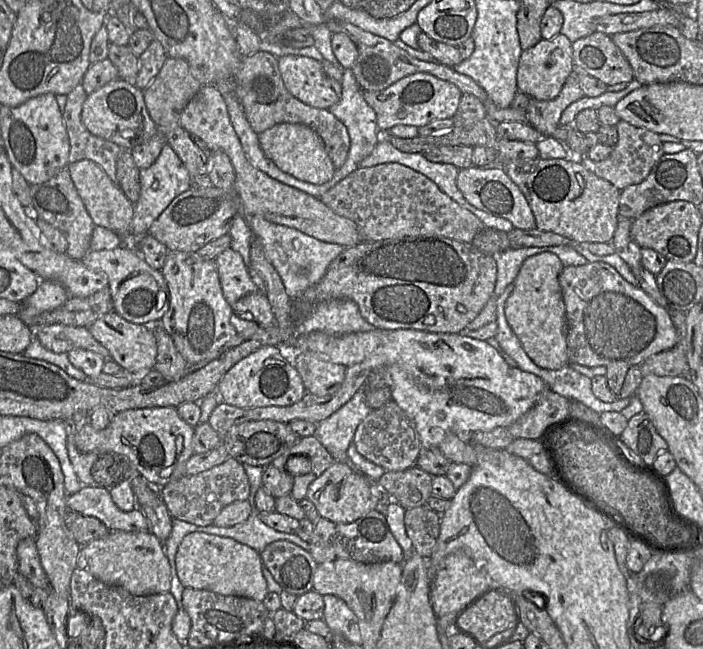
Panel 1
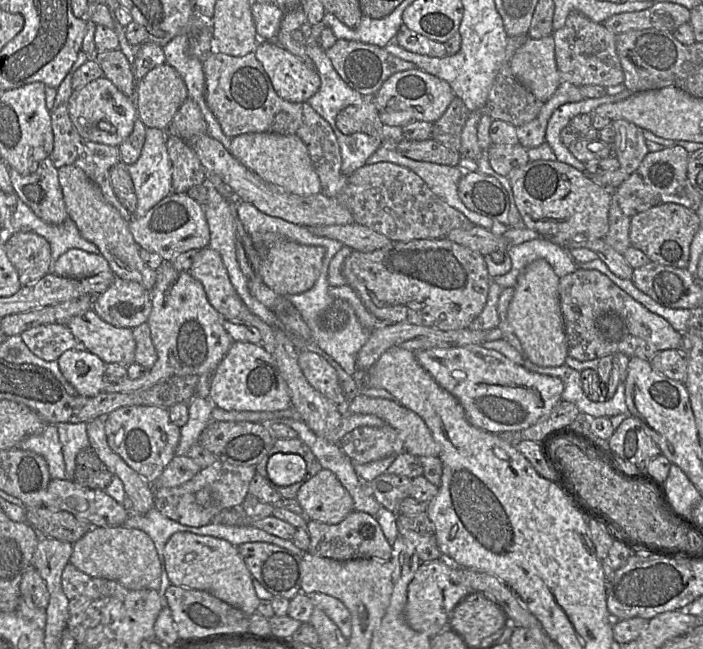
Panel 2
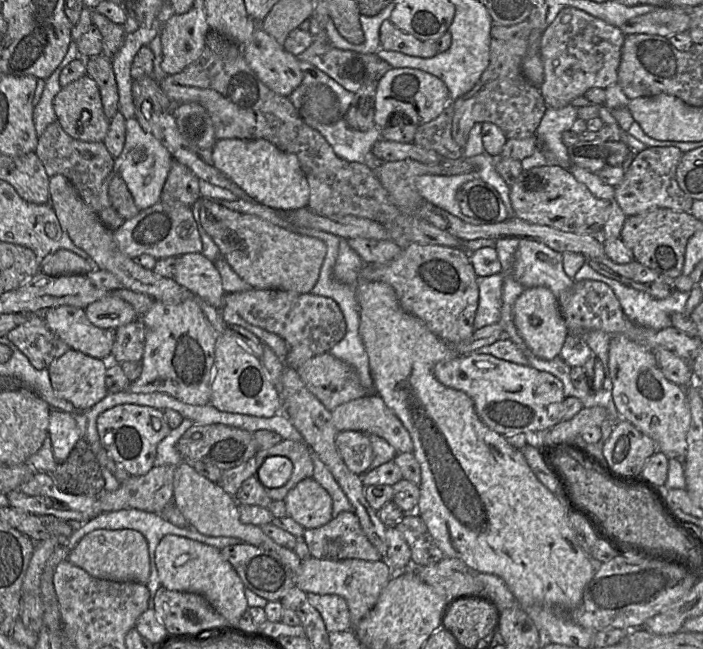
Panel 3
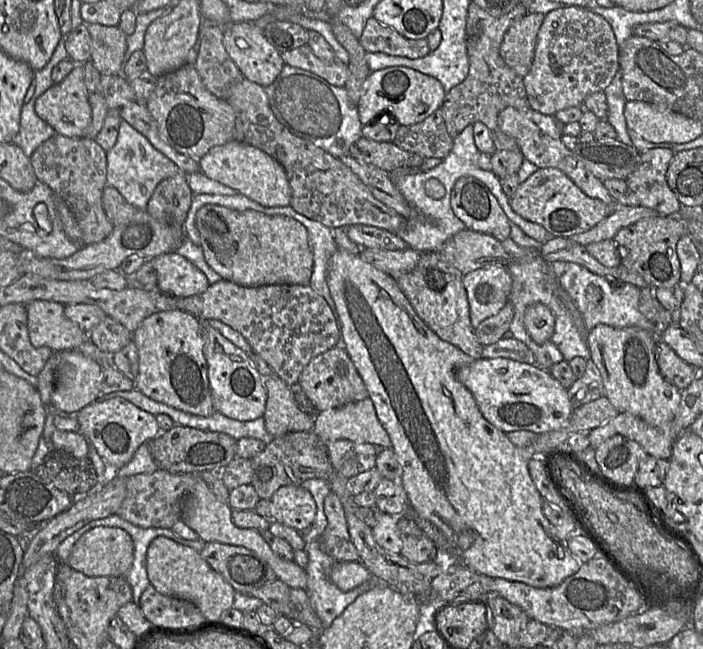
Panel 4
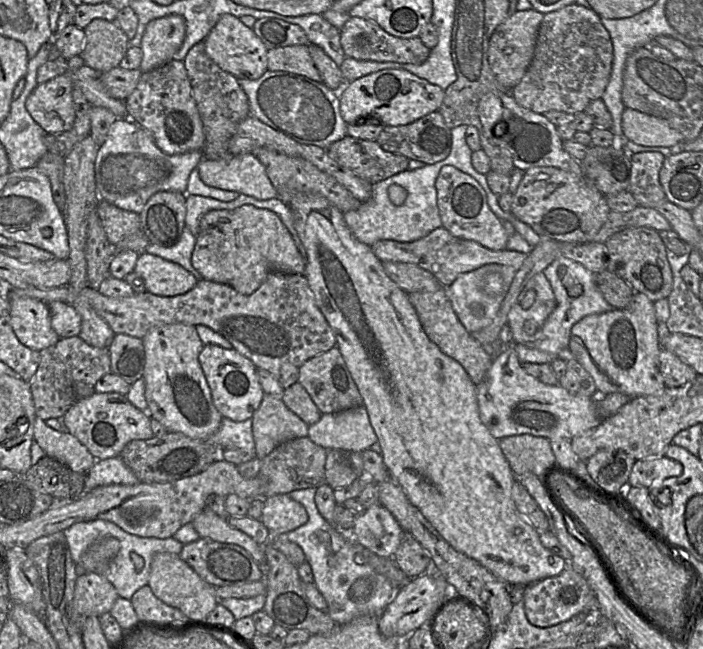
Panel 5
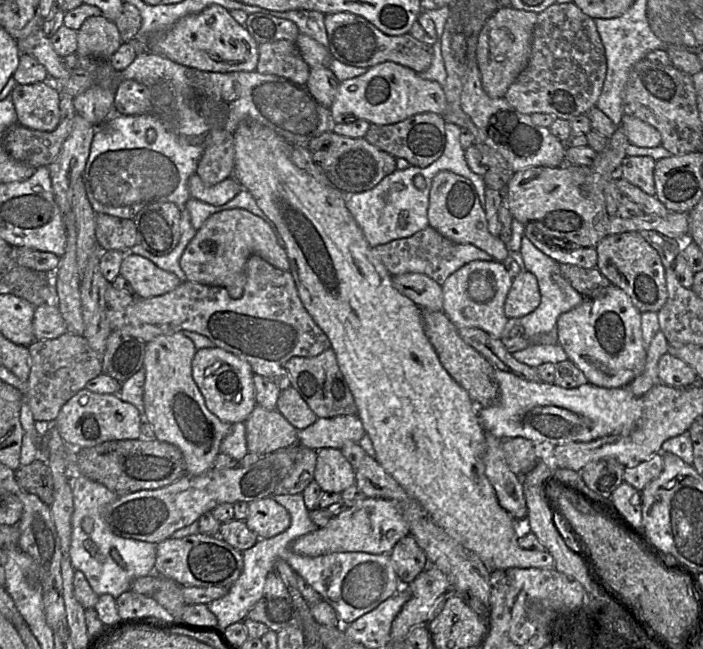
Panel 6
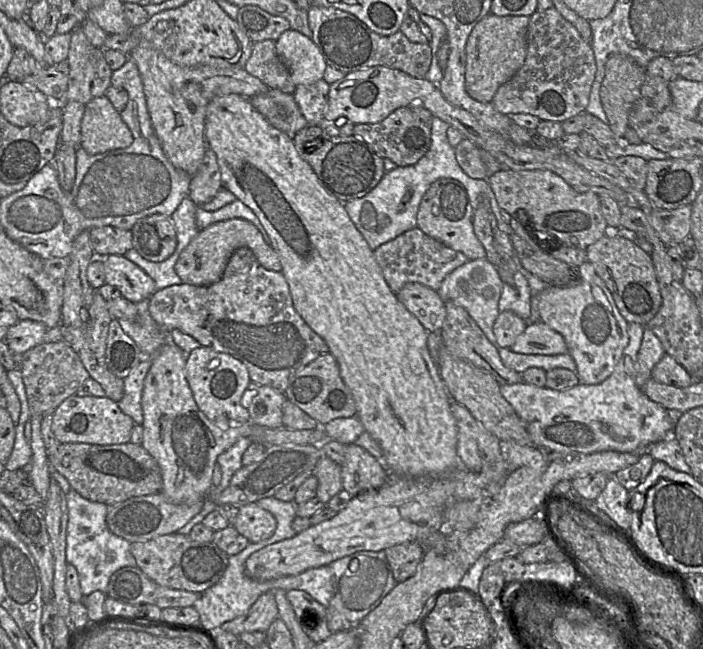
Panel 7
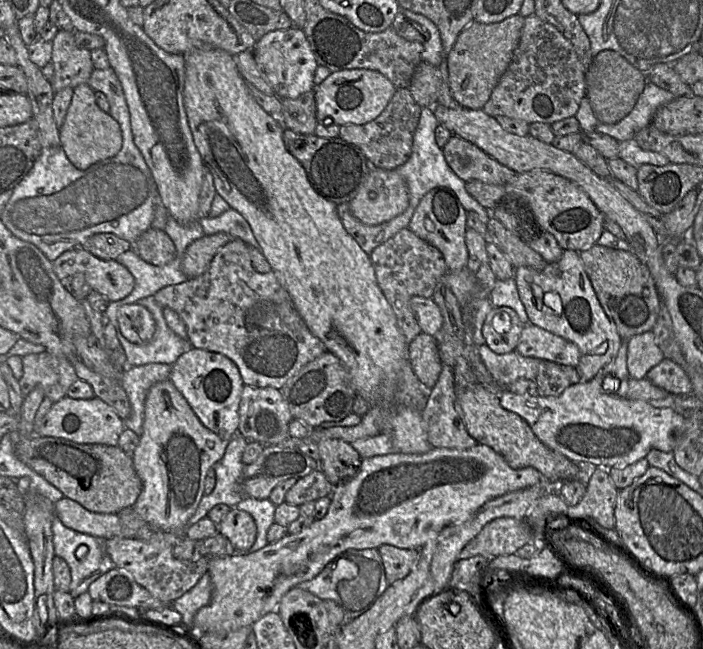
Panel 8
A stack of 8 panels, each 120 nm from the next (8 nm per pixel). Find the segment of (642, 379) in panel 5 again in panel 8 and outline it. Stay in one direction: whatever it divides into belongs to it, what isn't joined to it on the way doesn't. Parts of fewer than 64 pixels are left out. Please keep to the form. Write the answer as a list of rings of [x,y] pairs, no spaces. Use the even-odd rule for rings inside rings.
[[[564,250],[561,257],[537,271],[529,267],[515,268],[519,298],[528,323],[559,336],[578,348],[580,359],[576,370],[581,381],[590,381],[616,356],[621,338],[601,307],[579,252]]]

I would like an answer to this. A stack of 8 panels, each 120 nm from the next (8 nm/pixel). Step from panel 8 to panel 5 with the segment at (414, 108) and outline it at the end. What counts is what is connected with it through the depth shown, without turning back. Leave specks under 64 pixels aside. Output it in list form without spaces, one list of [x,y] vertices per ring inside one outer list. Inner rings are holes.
[[[439,111],[431,112],[409,124],[385,126],[376,142],[386,151],[403,155],[424,164],[434,164],[445,159],[451,150],[451,130]]]

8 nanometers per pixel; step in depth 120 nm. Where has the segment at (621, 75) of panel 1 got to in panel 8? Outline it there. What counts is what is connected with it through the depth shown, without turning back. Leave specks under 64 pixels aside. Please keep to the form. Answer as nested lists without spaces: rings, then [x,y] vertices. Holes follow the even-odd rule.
[[[532,14],[525,17],[521,37],[513,58],[482,110],[493,117],[506,116],[525,121],[528,124],[545,123],[551,125],[575,116],[585,96],[586,69],[580,62],[572,44],[556,27]]]

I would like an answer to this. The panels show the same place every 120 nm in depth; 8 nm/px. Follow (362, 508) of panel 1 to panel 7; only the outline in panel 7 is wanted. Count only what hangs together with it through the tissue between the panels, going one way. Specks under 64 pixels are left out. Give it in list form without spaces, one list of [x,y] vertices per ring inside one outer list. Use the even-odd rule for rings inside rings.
[[[253,502],[239,507],[239,513],[230,525],[250,543],[258,543],[274,534],[277,521],[271,512]]]

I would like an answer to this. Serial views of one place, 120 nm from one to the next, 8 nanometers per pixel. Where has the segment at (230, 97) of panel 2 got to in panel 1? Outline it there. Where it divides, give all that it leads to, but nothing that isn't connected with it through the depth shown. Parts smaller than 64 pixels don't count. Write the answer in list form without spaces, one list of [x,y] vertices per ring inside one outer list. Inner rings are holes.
[[[265,51],[243,57],[232,77],[232,90],[240,102],[244,114],[257,134],[281,123],[303,124],[313,129],[323,141],[325,149],[336,170],[340,169],[349,152],[350,137],[347,127],[328,109],[307,105],[294,97],[285,87],[281,77],[278,58]]]

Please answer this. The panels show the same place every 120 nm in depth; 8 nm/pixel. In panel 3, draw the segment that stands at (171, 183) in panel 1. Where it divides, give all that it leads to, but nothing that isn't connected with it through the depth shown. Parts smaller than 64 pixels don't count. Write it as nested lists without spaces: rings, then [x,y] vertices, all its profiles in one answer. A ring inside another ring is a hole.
[[[136,118],[126,120],[126,139],[121,154],[114,160],[114,172],[125,181],[138,210],[144,210],[160,200],[163,185],[171,168],[173,157],[169,151],[150,133],[146,132]]]

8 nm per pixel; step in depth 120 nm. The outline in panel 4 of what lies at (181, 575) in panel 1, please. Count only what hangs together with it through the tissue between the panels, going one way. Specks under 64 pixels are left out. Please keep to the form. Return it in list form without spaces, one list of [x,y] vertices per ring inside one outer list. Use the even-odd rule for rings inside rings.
[[[158,537],[152,541],[147,551],[147,572],[150,584],[165,596],[177,597],[194,603],[207,620],[218,620],[222,614],[233,608],[235,589],[213,570],[210,565],[201,557],[200,553],[188,546],[181,545],[169,538]]]

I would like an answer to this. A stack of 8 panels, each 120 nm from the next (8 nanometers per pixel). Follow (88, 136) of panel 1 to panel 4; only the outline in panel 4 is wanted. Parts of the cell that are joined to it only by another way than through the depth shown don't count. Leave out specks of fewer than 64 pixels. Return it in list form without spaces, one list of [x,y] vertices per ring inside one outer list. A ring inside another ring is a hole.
[[[55,133],[34,151],[30,159],[38,180],[48,185],[72,210],[82,232],[83,245],[101,242],[112,233],[114,226],[102,204],[107,180],[106,151],[95,138],[71,138]]]

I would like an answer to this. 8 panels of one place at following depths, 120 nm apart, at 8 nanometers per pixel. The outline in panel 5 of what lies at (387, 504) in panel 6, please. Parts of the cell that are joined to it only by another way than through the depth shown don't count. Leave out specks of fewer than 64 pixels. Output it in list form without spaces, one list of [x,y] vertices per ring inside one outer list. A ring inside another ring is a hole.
[[[381,505],[366,508],[356,518],[350,533],[346,533],[349,540],[363,546],[381,557],[393,557],[401,541],[404,530],[394,515]]]

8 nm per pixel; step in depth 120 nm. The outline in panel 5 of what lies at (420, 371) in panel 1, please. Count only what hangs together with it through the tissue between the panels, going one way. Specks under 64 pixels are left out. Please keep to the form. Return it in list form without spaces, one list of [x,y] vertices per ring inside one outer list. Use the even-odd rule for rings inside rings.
[[[512,344],[502,346],[504,347],[492,358],[492,364],[485,379],[475,386],[480,420],[493,438],[499,441],[514,435],[531,435],[549,441],[572,440],[583,432],[597,427],[602,422],[596,415],[594,398],[574,396],[558,384],[550,386],[539,382],[524,371]]]

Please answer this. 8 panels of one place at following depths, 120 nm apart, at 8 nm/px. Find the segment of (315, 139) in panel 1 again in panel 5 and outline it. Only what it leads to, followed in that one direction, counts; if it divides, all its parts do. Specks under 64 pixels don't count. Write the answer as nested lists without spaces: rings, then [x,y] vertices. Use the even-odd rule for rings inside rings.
[[[253,153],[231,155],[220,159],[203,158],[197,165],[201,180],[208,186],[252,196],[259,200],[279,198],[265,167]]]

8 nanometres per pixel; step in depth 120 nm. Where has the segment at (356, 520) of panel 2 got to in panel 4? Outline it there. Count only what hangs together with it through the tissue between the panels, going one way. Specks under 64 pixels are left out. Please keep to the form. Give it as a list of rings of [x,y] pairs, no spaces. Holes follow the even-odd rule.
[[[332,491],[324,499],[324,511],[328,525],[319,537],[321,549],[336,562],[359,562],[359,554],[348,530],[344,506]]]

